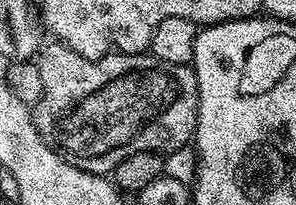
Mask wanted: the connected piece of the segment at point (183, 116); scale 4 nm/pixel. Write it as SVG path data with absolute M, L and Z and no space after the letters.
M51 40L49 44L43 44L36 57L40 79L44 82L44 91L40 95L40 99L33 102L32 116L36 131L41 135L43 143L52 151L56 151L56 155L60 155L68 163L72 163L89 173L110 175L113 174L114 169L122 160L136 152L158 152L165 155L171 153L174 149L180 149L191 144L194 129L198 126L198 84L196 83L196 75L190 65L164 63L153 55L147 55L146 53L110 53L107 57L90 61L84 55L69 49L61 41Z

